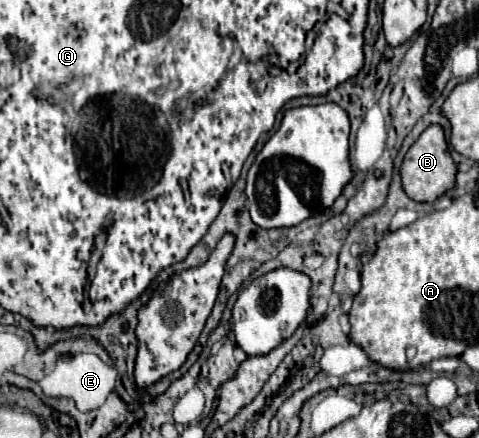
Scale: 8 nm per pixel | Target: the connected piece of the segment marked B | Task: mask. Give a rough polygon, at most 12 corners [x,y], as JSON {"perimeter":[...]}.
{"perimeter":[[428,126],[400,168],[402,190],[434,202],[454,186],[442,126]]}

